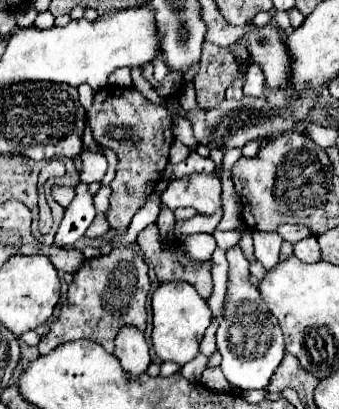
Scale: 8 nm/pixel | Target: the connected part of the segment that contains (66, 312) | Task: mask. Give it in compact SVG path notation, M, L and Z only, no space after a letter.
M114 247L110 255L86 259L74 273L74 281L68 287L68 297L62 303L56 323L50 333L40 339L40 355L50 353L54 347L74 341L92 339L100 343L108 353L114 351L114 337L124 323L132 323L138 329L146 327L146 295L150 289L148 265L130 247Z

